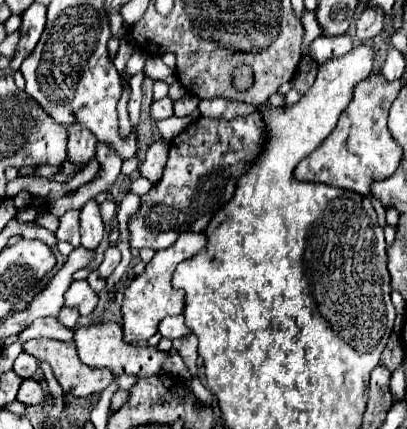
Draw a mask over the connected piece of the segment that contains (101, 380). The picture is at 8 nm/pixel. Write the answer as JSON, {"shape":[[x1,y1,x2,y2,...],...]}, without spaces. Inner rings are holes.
{"shape":[[37,338,25,342,23,352,35,356,39,362,47,362,63,392,71,396,89,396,101,392,115,378,109,370,87,368,79,360,73,342]]}

